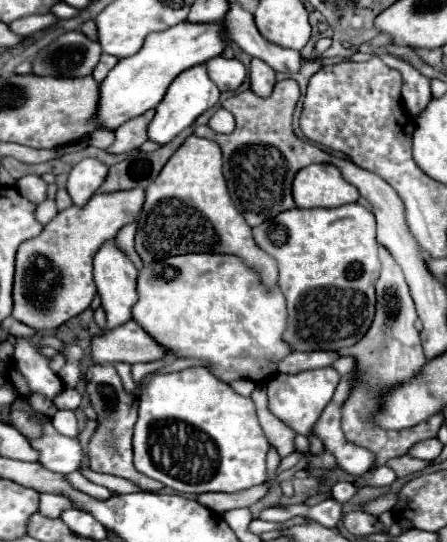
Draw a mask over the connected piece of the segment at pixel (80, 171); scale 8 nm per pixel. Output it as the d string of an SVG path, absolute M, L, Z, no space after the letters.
M84 159L72 167L66 183L66 191L72 199L72 205L84 207L96 189L104 183L108 167L96 159Z

